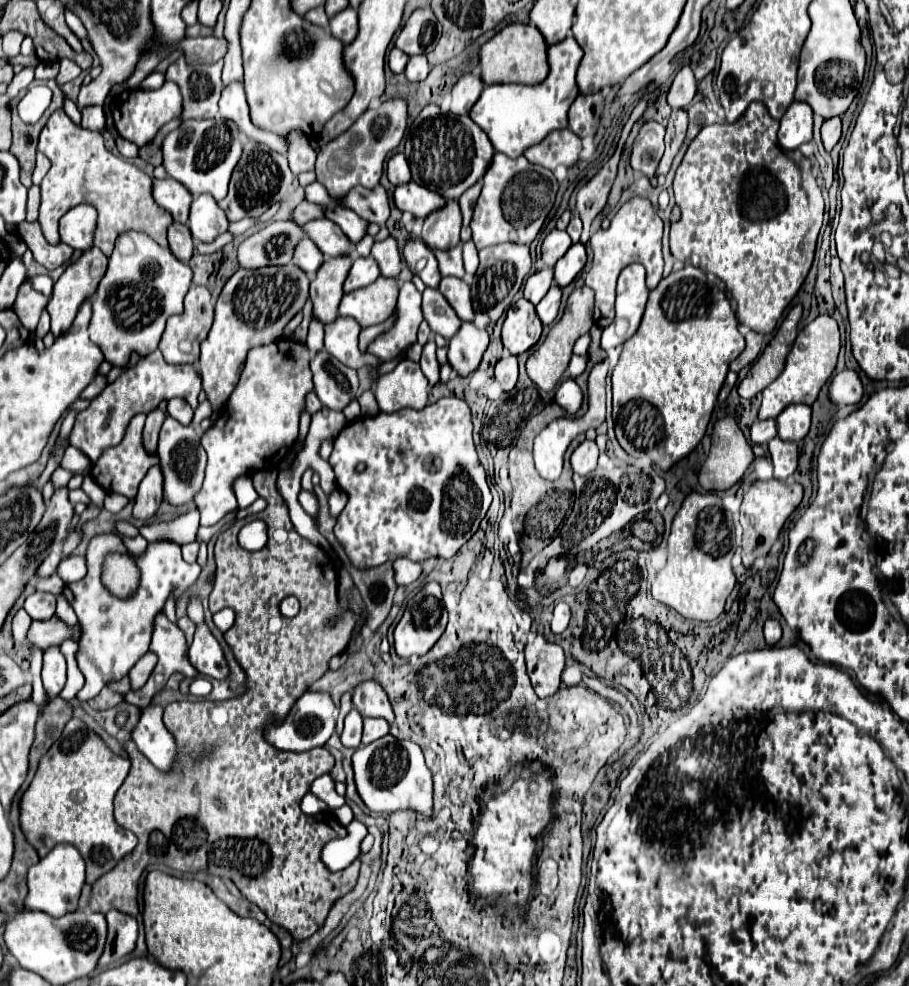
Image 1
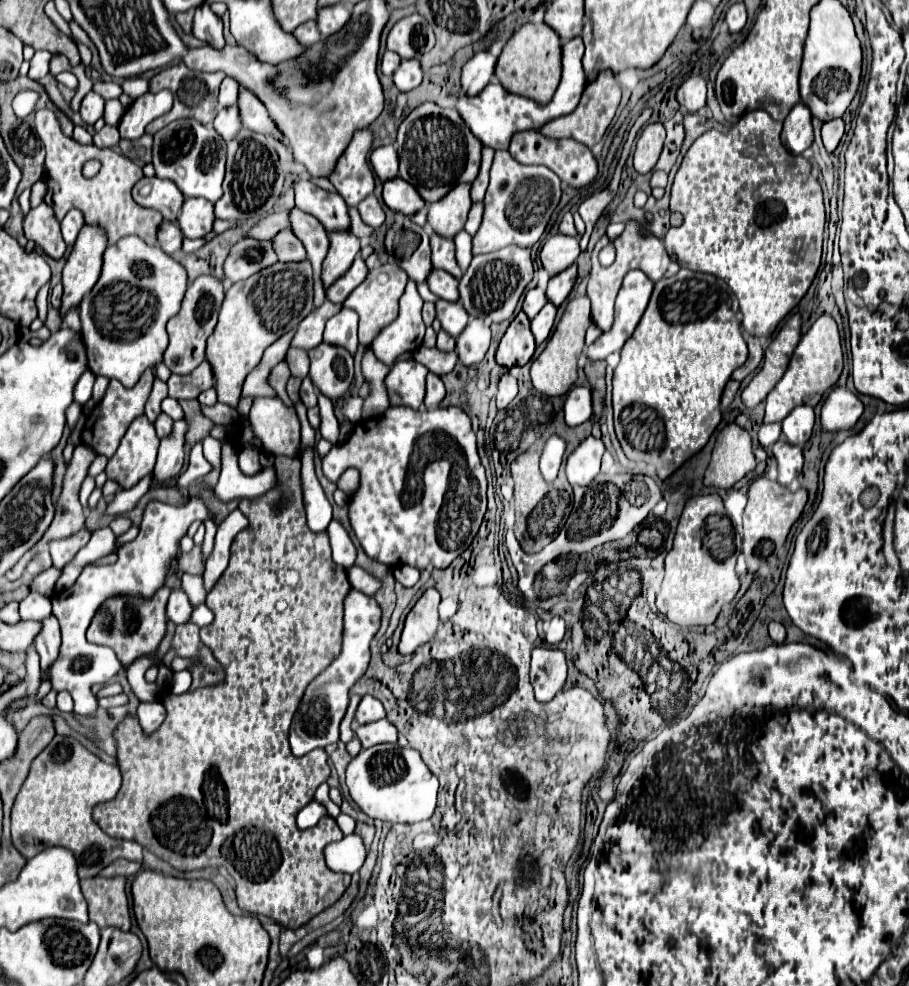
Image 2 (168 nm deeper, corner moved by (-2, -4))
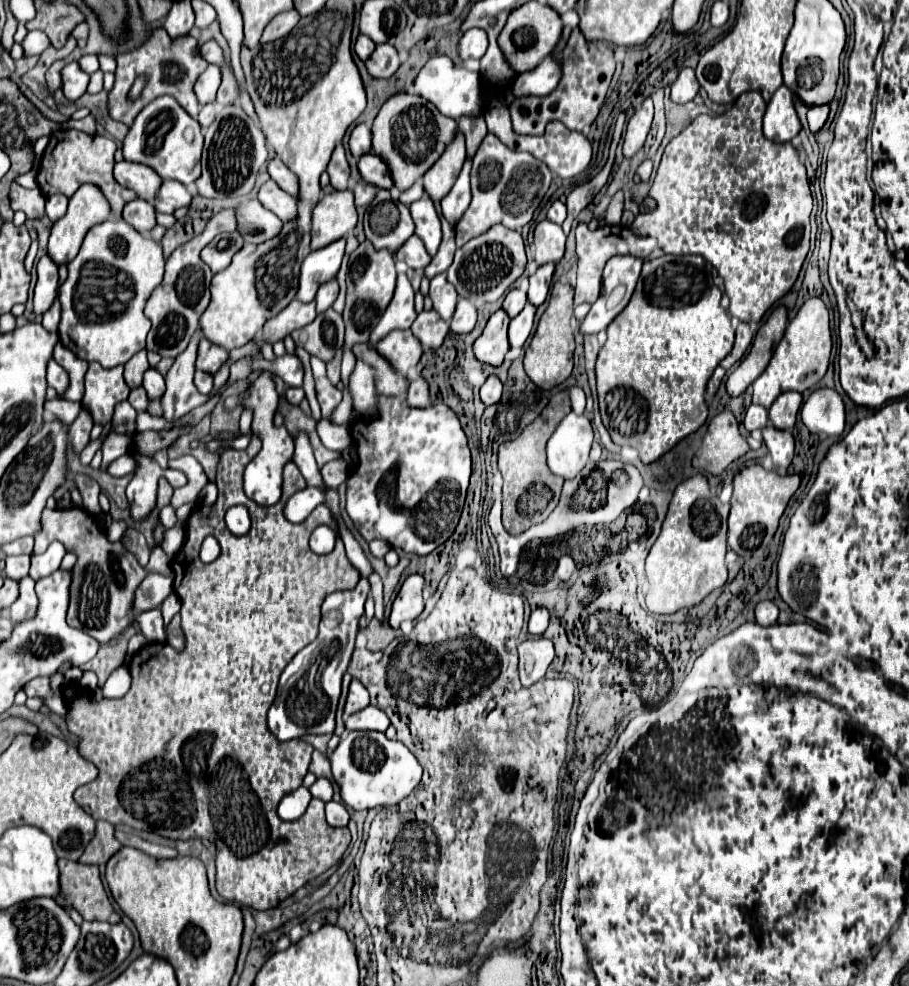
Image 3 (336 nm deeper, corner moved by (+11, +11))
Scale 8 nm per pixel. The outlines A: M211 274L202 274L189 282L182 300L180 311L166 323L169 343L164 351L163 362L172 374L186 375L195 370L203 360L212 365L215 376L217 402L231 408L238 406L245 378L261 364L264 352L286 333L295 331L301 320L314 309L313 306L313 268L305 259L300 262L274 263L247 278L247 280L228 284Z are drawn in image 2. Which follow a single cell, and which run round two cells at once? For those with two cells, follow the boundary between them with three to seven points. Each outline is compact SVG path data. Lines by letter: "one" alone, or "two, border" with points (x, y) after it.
A: two, border (226, 288), (213, 331), (206, 339), (204, 351), (206, 358)

